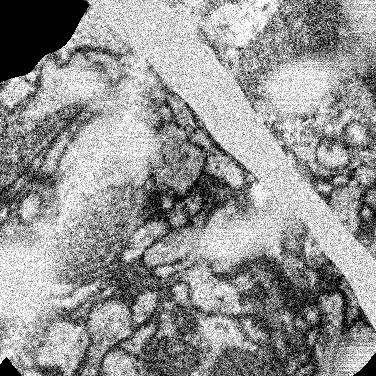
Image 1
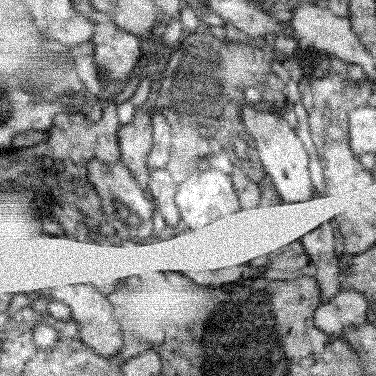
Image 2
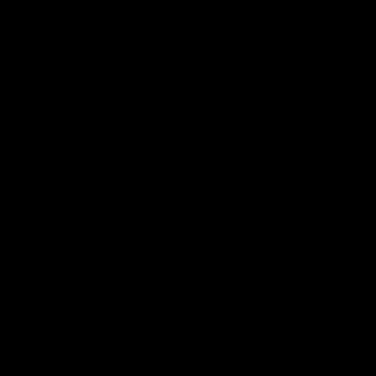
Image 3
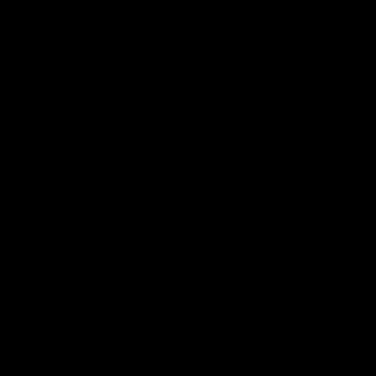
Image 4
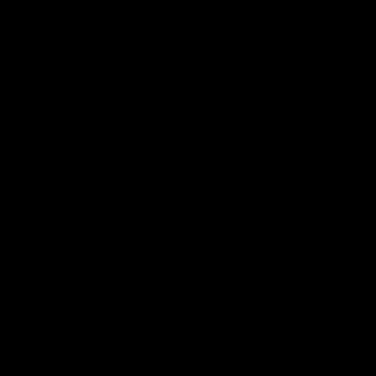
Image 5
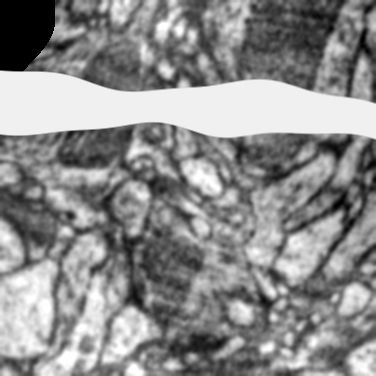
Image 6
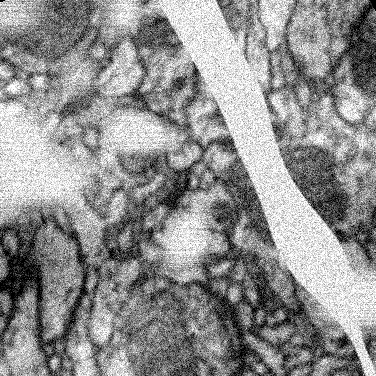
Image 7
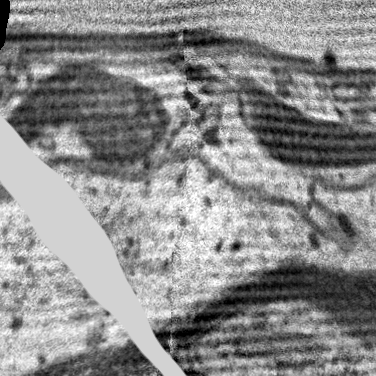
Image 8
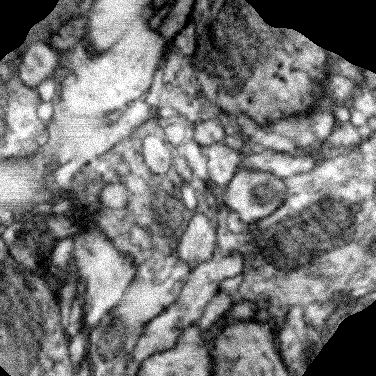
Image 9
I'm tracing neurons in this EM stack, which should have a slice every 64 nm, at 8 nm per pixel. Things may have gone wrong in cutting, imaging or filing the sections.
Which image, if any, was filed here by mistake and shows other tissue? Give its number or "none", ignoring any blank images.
8

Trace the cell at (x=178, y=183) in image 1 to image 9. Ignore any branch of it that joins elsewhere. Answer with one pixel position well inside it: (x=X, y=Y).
(x=222, y=161)

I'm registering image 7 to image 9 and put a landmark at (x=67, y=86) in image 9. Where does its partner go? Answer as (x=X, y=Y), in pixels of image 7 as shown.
(x=27, y=254)

